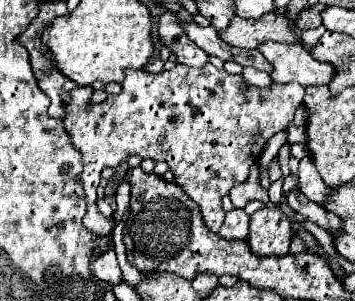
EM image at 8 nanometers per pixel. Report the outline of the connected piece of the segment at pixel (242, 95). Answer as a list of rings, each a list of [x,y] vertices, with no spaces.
[[[207,63],[201,69],[177,65],[171,71],[161,73],[149,73],[143,69],[127,71],[123,79],[123,91],[119,95],[107,95],[103,103],[89,105],[91,89],[89,87],[77,87],[71,91],[67,103],[69,111],[63,119],[65,131],[71,137],[73,147],[81,151],[83,159],[83,171],[81,171],[81,187],[85,191],[87,201],[87,213],[83,217],[83,225],[93,231],[95,235],[109,235],[113,231],[113,221],[103,217],[97,209],[97,187],[99,187],[99,175],[105,167],[117,167],[123,159],[129,155],[139,155],[143,159],[155,159],[155,161],[167,161],[169,169],[175,173],[175,183],[183,187],[183,191],[199,205],[201,215],[207,223],[207,227],[215,233],[219,233],[219,227],[223,225],[225,211],[221,205],[221,199],[229,193],[229,189],[237,183],[247,181],[249,167],[259,159],[265,143],[271,135],[277,131],[285,131],[287,125],[293,121],[295,111],[303,105],[305,89],[299,83],[287,83],[287,85],[273,85],[269,91],[263,91],[259,87],[249,85],[249,89],[241,89],[243,79],[239,75],[229,75],[223,69],[215,69],[211,63]]]

